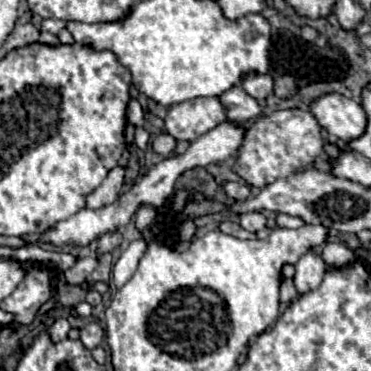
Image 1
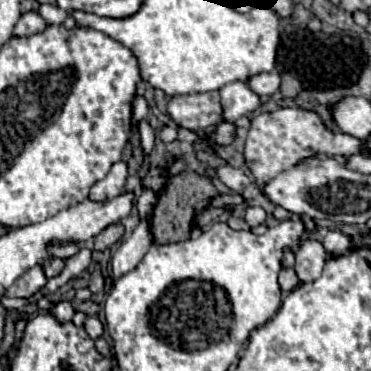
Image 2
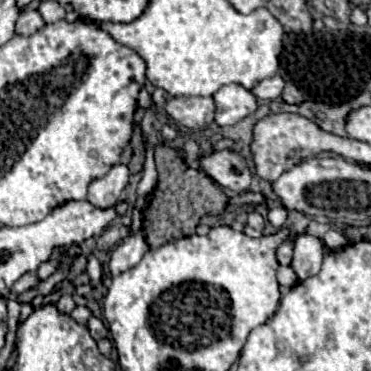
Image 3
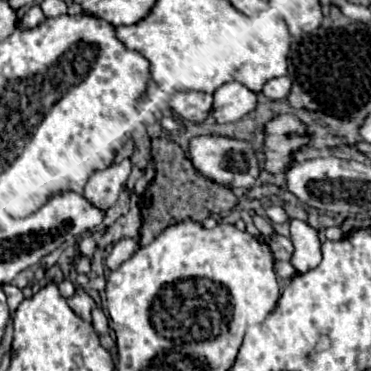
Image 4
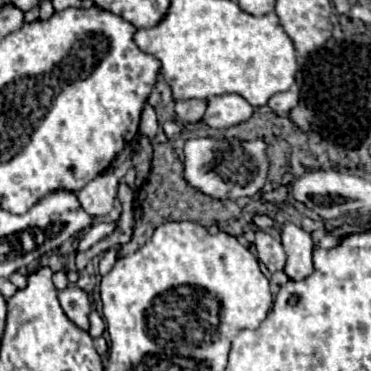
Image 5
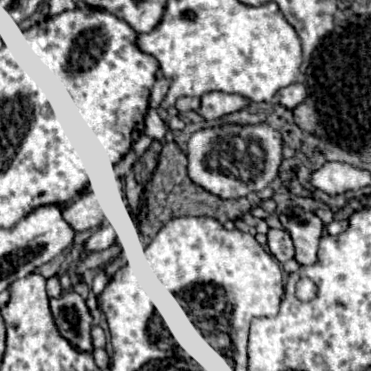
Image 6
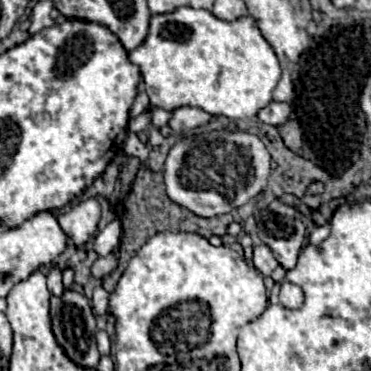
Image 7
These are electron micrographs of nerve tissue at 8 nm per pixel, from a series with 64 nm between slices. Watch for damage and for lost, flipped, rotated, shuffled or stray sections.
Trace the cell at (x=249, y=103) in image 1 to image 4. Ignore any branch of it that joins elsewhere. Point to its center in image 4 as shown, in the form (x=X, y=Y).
(x=232, y=101)

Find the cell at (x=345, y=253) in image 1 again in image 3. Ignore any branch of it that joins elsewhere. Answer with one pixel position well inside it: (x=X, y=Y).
(x=335, y=241)

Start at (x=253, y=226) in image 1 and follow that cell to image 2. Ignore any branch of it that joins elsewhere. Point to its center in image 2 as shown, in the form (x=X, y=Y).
(x=255, y=216)

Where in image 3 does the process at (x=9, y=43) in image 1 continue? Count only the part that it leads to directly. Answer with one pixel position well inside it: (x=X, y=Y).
(x=30, y=22)

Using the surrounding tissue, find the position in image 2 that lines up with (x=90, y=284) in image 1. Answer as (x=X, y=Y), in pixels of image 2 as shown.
(x=92, y=274)

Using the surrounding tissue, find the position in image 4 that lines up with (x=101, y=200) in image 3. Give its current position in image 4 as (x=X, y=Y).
(x=103, y=193)

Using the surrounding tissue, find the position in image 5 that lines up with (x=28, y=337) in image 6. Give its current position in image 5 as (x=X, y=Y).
(x=30, y=321)

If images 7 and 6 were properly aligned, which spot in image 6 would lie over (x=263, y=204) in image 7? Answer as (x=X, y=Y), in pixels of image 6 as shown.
(x=280, y=192)

